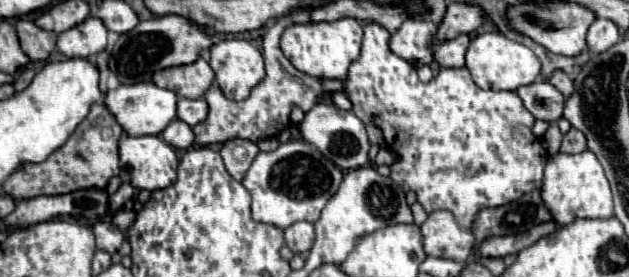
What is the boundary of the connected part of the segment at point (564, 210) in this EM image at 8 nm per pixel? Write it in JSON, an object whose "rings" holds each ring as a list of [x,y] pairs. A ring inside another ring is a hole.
{"rings":[[[583,151],[577,155],[551,155],[545,167],[541,197],[547,209],[551,209],[553,219],[561,225],[569,225],[575,219],[609,219],[613,215],[613,197],[609,181],[591,151]]]}

